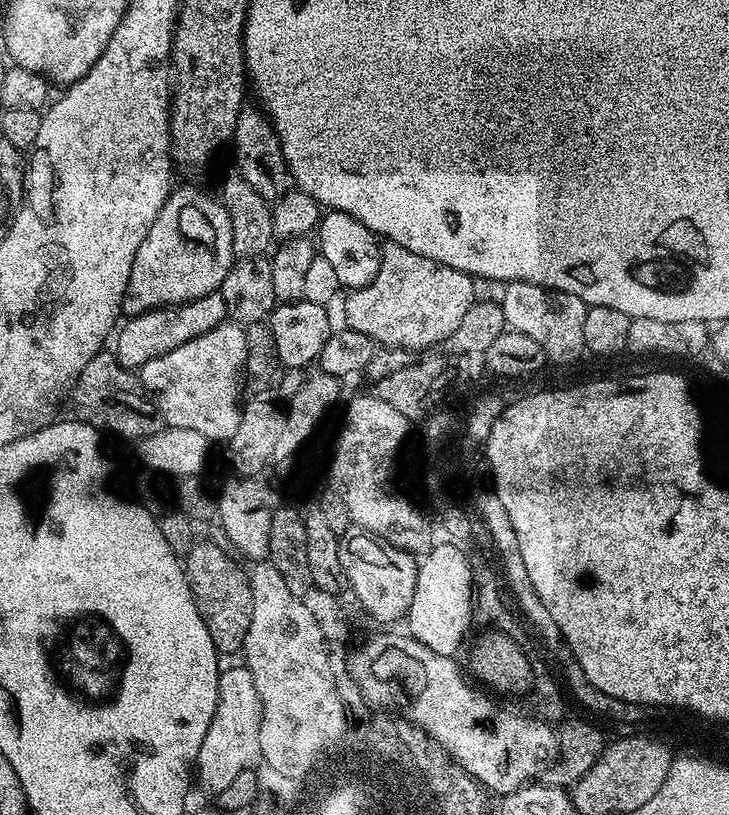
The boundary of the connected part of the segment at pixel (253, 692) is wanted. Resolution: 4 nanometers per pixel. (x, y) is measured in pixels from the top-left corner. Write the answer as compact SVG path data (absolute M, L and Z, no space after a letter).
M225 667L220 673L216 709L210 726L206 730L206 738L202 738L202 746L198 750L198 758L194 765L195 775L200 776L200 784L209 788L212 794L218 794L238 778L238 774L249 771L260 754L260 698L254 684L254 678L247 667Z

